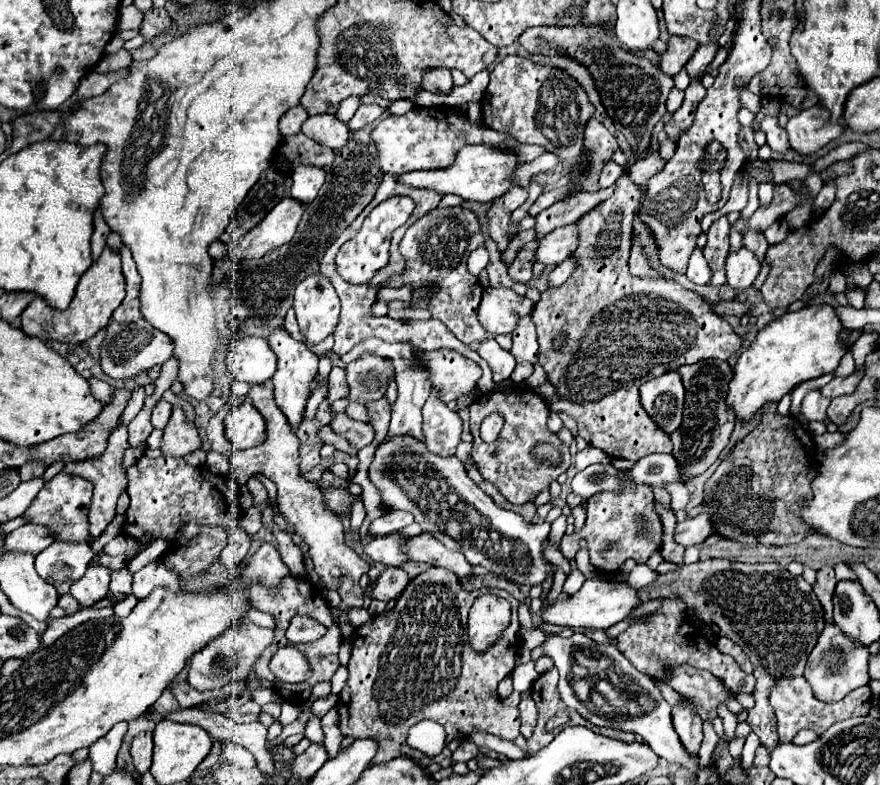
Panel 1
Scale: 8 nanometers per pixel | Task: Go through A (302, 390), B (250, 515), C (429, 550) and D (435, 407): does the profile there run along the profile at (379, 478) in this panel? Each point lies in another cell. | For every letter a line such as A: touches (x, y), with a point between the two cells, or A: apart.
A: apart
B: apart
C: touches (449, 547)
D: touches (434, 451)

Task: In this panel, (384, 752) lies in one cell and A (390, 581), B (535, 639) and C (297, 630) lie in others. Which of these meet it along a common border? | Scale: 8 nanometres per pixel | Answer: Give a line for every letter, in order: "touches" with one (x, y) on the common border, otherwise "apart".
A: touches (403, 589)
B: touches (519, 637)
C: apart

